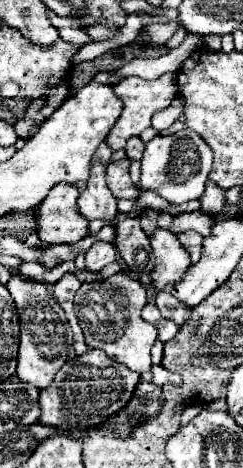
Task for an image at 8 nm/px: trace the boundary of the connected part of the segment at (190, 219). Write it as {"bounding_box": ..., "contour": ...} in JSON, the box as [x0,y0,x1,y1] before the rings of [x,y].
{"bounding_box":[171,210,215,236],"contour":[[[193,210],[193,212],[181,212],[177,216],[173,216],[173,222],[171,222],[171,232],[173,234],[179,234],[179,232],[185,232],[185,230],[195,230],[199,232],[201,236],[207,236],[207,232],[211,232],[211,226],[215,222],[201,210]]]}

